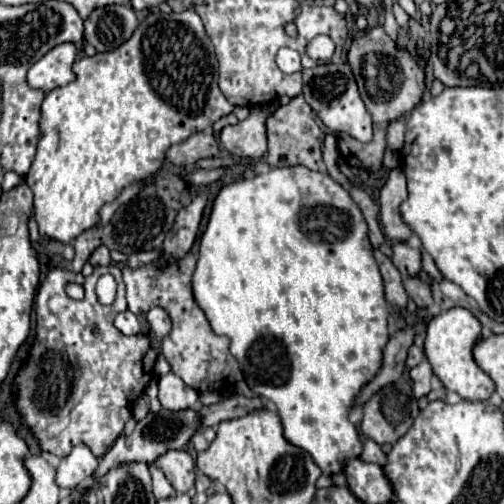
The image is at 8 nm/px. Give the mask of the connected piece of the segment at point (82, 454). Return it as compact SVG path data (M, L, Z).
M78 445L68 457L60 461L60 467L56 469L56 483L62 489L74 489L84 479L88 479L96 467L98 459L90 453L90 449L86 449L86 445Z

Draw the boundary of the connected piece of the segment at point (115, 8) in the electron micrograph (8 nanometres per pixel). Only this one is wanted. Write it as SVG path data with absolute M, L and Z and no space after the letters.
M108 5L96 9L84 21L84 27L86 27L84 31L86 41L98 53L106 53L110 49L120 47L132 37L134 29L138 27L138 19L130 5Z

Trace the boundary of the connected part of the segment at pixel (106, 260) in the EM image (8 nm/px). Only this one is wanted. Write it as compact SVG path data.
M100 245L100 247L92 253L90 263L92 263L94 267L98 267L98 265L110 265L110 263L112 263L112 259L110 259L110 251L108 251L104 245Z

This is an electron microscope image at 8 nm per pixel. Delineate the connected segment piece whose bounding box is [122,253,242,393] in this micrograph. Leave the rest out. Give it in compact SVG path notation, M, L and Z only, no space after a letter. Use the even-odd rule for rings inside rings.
M186 253L182 259L170 261L164 267L160 267L160 263L150 263L138 269L130 269L128 265L122 267L128 309L136 315L144 315L152 307L166 309L172 319L172 331L162 339L162 355L170 363L170 369L198 393L222 391L232 387L238 379L242 379L242 373L238 369L236 359L228 351L230 341L212 331L206 315L194 301L192 295L194 269L196 269L194 253Z

